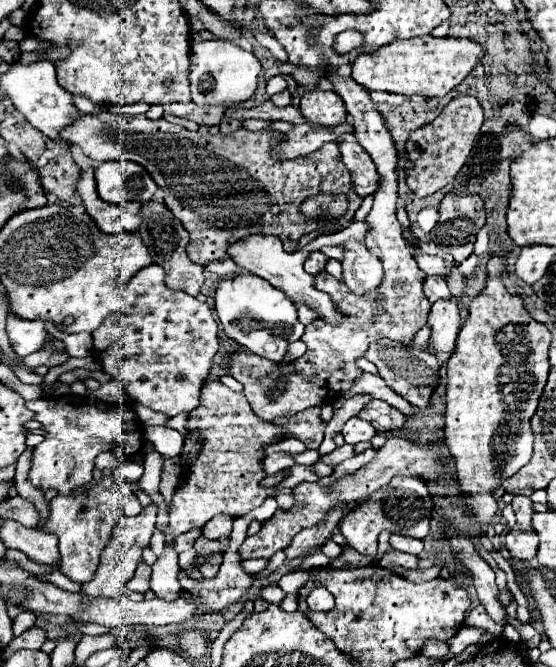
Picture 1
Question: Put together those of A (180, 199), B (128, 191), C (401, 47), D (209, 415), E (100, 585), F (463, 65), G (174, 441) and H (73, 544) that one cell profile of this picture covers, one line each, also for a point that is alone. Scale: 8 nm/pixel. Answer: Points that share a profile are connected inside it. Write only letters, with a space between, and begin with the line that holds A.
A
B
C F
D
E
G
H

